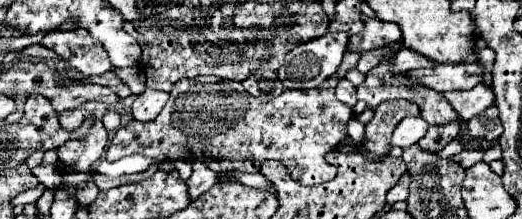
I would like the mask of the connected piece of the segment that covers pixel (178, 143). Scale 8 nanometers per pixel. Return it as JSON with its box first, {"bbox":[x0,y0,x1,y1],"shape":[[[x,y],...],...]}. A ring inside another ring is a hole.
{"bbox":[105,52,359,186],"shape":[[[345,52],[343,62],[337,70],[337,74],[329,80],[325,80],[319,88],[311,88],[311,90],[285,90],[281,96],[273,98],[271,102],[261,102],[257,98],[253,98],[249,92],[245,92],[243,88],[239,88],[239,84],[235,82],[225,82],[217,76],[199,76],[199,78],[183,78],[179,80],[173,90],[171,90],[171,98],[167,100],[167,106],[159,112],[159,116],[151,122],[137,122],[131,120],[129,124],[121,126],[113,140],[111,146],[105,154],[105,158],[109,162],[115,162],[123,156],[129,154],[143,154],[149,158],[155,158],[159,162],[167,162],[167,160],[281,160],[287,168],[289,174],[295,182],[303,184],[303,186],[315,186],[315,184],[323,184],[329,182],[331,178],[335,178],[337,168],[325,162],[325,154],[335,150],[343,138],[347,136],[347,122],[351,120],[351,110],[339,102],[335,98],[335,86],[339,82],[339,78],[345,78],[345,74],[349,70],[355,70],[359,62],[359,54],[355,52]]]}

